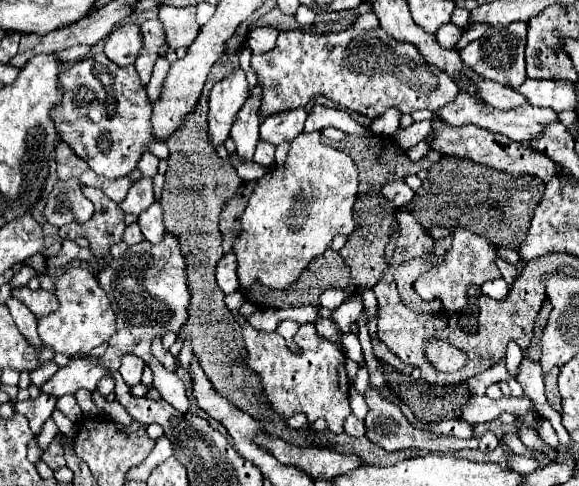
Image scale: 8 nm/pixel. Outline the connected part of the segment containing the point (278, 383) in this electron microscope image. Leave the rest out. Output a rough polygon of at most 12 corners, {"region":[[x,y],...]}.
{"region":[[242,323],[248,365],[286,419],[342,433],[352,413],[342,351],[300,325],[296,355]]}

